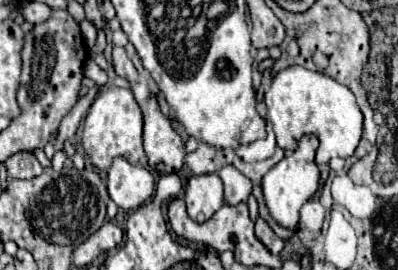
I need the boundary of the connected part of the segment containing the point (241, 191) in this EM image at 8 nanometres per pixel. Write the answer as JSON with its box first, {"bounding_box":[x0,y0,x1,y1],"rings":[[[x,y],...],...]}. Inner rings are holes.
{"bounding_box":[220,166,252,206],"rings":[[[224,166],[220,170],[220,180],[224,184],[224,202],[226,204],[236,206],[236,204],[248,200],[250,192],[252,192],[252,182],[242,172],[238,172],[232,166]]]}

